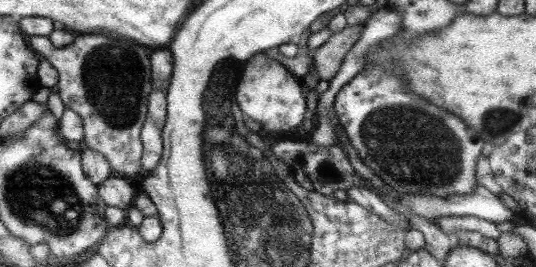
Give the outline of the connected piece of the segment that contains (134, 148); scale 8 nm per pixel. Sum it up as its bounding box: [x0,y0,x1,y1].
[24,32,154,179]

